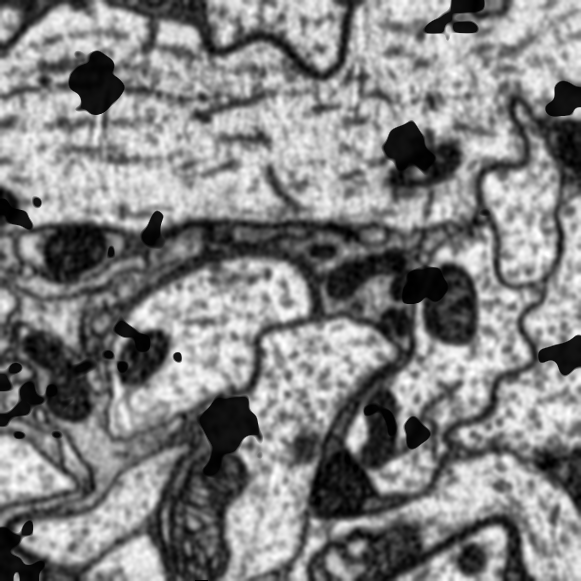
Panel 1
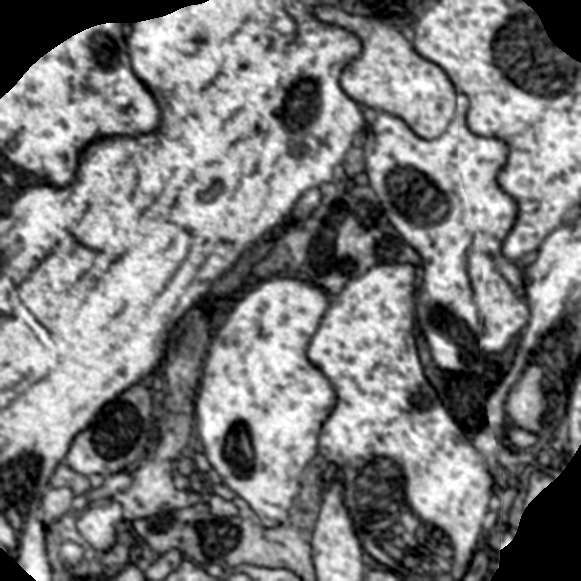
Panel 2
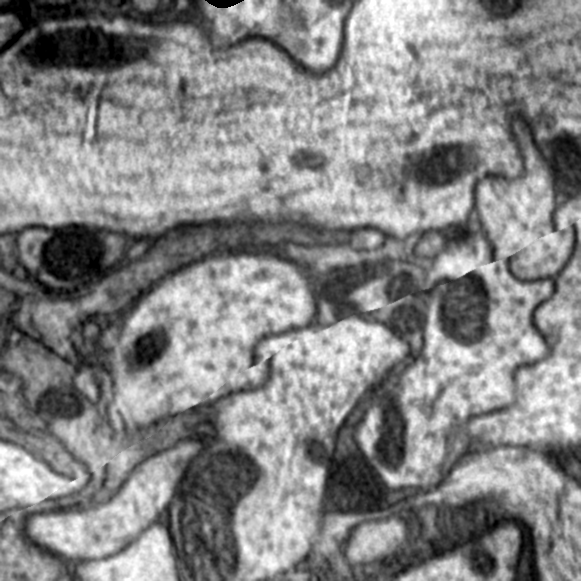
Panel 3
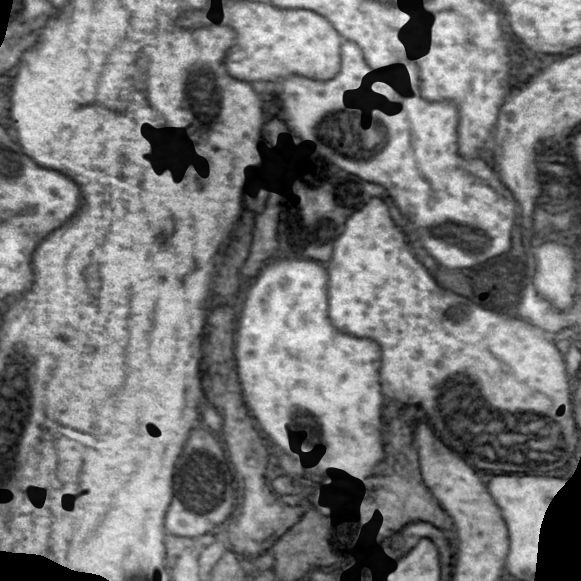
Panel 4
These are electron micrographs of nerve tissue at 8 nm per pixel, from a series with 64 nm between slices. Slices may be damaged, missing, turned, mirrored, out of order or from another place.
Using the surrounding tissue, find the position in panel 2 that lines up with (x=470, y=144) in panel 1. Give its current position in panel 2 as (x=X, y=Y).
(x=307, y=71)

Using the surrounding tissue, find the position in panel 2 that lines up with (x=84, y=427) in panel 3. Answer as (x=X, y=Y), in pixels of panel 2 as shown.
(x=253, y=538)

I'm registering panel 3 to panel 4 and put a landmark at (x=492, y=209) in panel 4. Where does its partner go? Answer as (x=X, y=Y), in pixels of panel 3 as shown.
(x=425, y=463)

